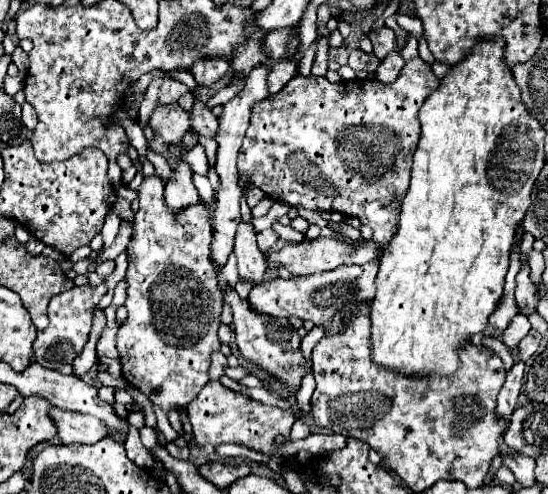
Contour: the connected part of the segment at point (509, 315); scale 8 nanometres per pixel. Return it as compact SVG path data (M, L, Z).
M517 245L513 251L513 257L511 257L507 279L505 279L505 297L503 297L501 305L497 307L497 311L491 313L491 319L489 319L489 325L499 331L505 331L507 325L511 323L511 319L519 313L519 309L515 305L515 277L519 273L519 267L521 265L519 265L519 245Z

